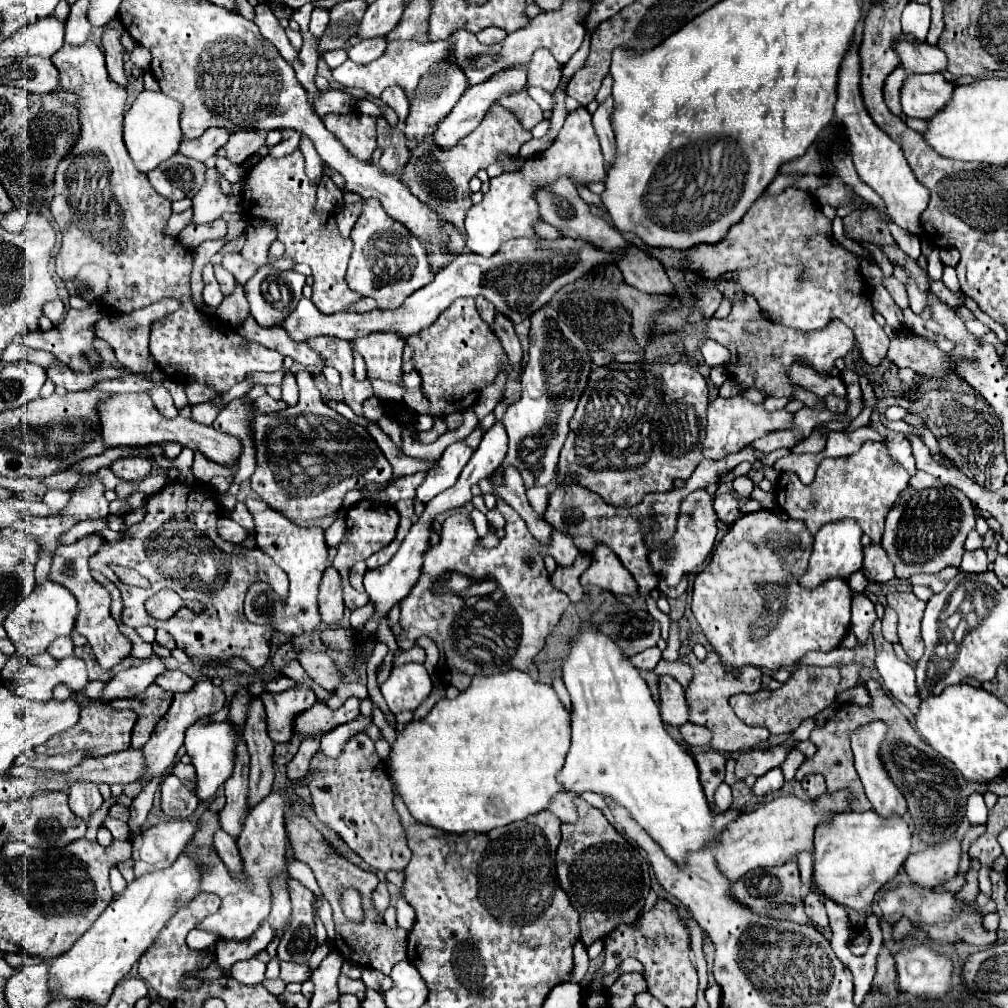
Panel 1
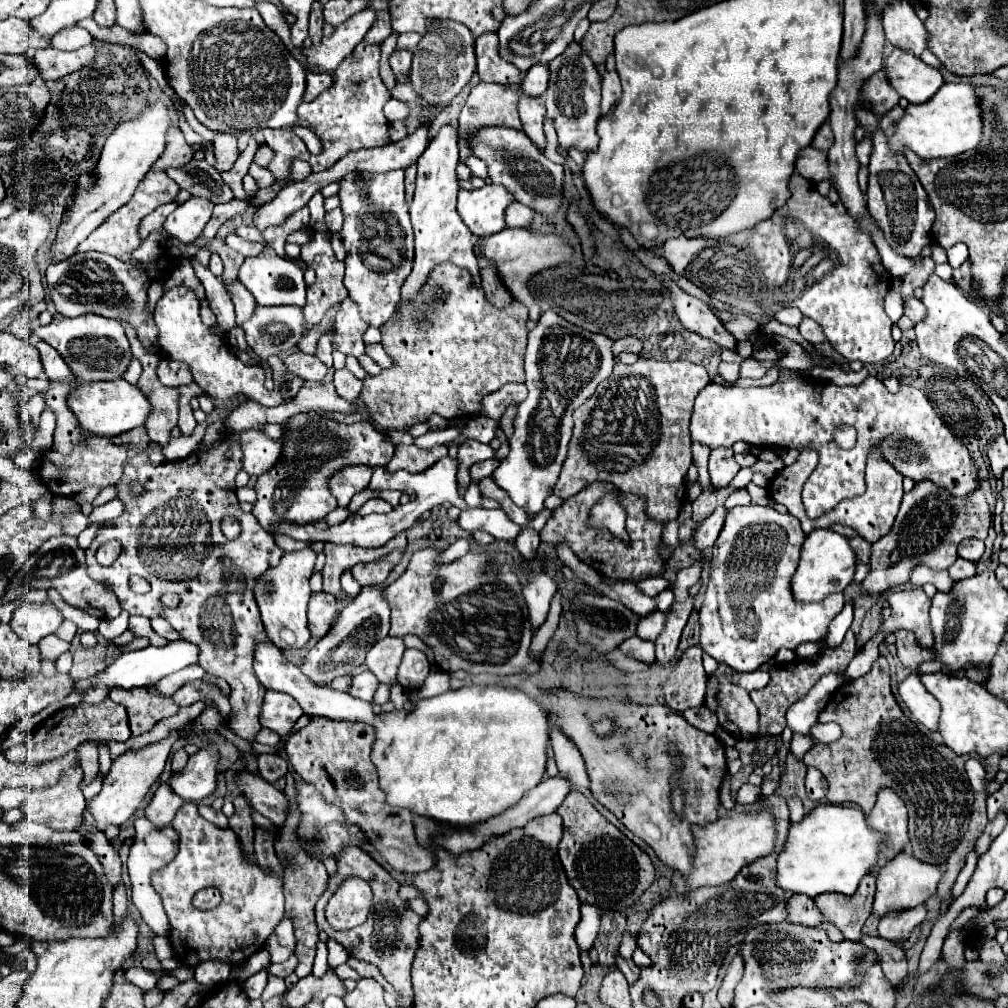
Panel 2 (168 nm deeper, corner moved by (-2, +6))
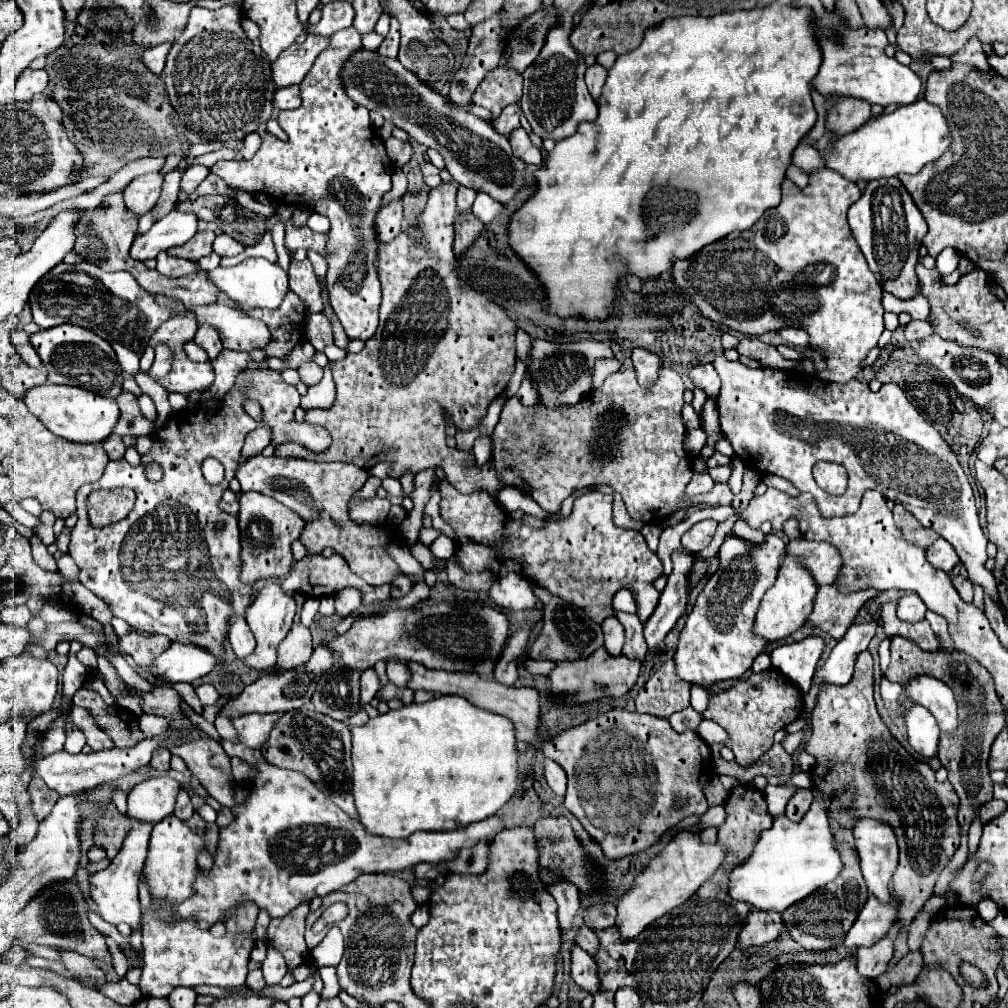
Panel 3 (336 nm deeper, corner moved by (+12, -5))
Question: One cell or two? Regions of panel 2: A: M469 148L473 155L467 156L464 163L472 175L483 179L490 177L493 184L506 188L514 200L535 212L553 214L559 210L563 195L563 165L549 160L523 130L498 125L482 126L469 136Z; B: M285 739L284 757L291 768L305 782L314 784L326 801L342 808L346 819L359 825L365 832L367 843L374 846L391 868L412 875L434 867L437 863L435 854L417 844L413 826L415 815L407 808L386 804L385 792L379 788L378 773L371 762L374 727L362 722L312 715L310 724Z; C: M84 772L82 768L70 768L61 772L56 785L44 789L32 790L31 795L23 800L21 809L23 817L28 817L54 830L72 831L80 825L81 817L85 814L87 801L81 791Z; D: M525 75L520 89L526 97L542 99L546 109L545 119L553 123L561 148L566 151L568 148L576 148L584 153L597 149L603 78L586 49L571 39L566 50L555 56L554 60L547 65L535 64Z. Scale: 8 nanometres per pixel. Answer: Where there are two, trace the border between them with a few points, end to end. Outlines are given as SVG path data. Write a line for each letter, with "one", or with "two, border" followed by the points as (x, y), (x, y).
A: two, border (472, 155), (479, 157), (486, 164), (488, 176)
B: one
C: one
D: two, border (547, 65), (548, 80), (542, 98)

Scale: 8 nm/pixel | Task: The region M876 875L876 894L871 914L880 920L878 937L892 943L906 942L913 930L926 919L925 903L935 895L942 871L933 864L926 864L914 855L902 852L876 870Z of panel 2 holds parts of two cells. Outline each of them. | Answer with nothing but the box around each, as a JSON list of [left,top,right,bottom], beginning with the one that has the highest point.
[[871,852,942,921],[878,905,927,943]]

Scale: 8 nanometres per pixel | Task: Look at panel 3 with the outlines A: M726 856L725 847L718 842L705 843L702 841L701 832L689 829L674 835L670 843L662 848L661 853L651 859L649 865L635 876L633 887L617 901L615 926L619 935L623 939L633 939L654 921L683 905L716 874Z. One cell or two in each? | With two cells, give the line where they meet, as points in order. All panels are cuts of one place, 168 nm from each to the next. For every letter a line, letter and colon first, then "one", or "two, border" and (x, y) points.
A: one

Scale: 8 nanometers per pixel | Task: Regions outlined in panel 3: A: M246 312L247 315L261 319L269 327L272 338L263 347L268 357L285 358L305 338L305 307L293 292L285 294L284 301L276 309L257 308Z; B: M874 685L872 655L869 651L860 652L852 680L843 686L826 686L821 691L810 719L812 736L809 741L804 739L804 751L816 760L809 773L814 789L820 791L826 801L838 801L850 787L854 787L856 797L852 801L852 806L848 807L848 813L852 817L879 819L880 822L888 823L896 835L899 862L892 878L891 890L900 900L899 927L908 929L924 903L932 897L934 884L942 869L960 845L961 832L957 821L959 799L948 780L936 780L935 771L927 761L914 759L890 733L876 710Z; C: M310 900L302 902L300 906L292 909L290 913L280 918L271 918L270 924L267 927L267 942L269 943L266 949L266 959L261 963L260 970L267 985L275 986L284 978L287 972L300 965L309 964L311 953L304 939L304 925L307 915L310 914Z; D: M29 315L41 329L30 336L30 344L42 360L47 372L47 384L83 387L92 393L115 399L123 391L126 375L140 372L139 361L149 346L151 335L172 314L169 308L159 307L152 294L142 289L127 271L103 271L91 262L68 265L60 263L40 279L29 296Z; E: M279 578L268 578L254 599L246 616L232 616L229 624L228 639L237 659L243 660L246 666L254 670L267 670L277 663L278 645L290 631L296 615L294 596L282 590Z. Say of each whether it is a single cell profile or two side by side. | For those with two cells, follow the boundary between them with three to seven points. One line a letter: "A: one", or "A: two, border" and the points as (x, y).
A: one
B: one
C: two, border (269, 946), (272, 945), (281, 954), (289, 969)
D: two, border (41, 330), (64, 323), (88, 328), (110, 344), (118, 364), (126, 374)
E: two, border (245, 617), (244, 620), (253, 634), (256, 643), (253, 651), (243, 660)

